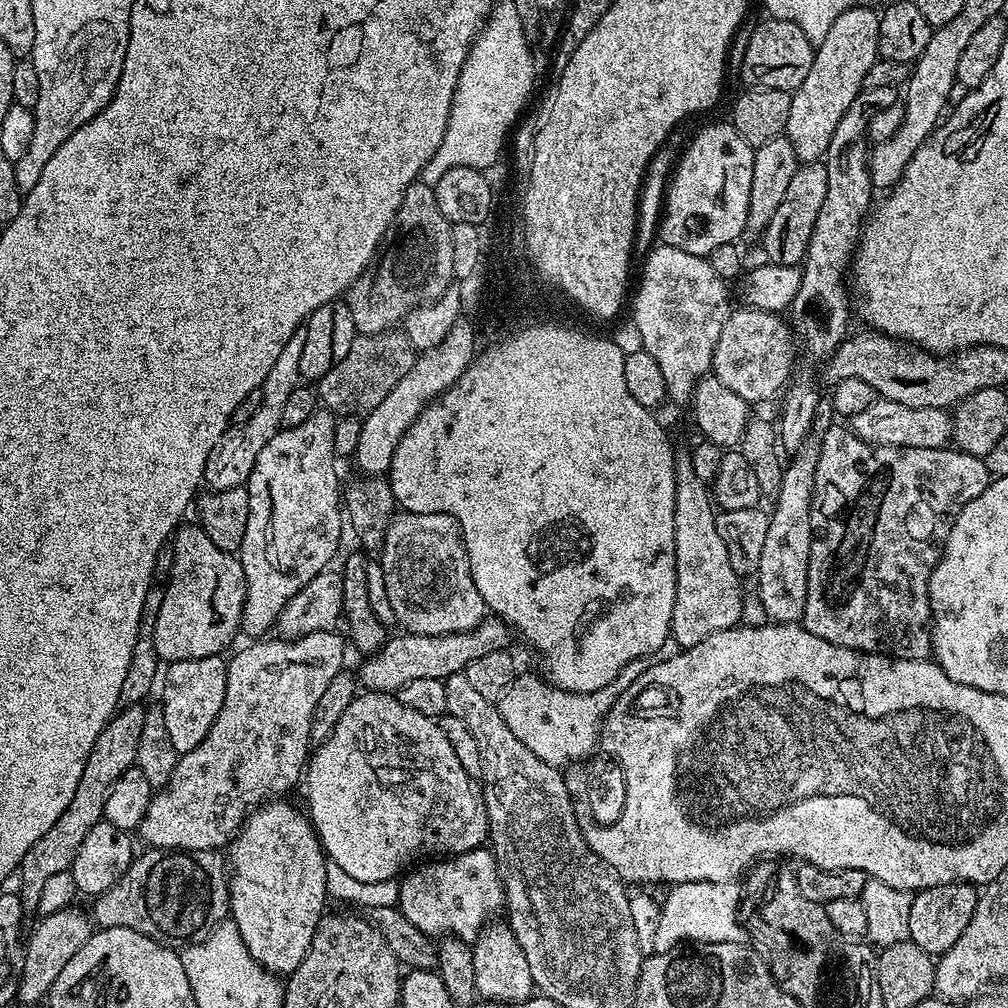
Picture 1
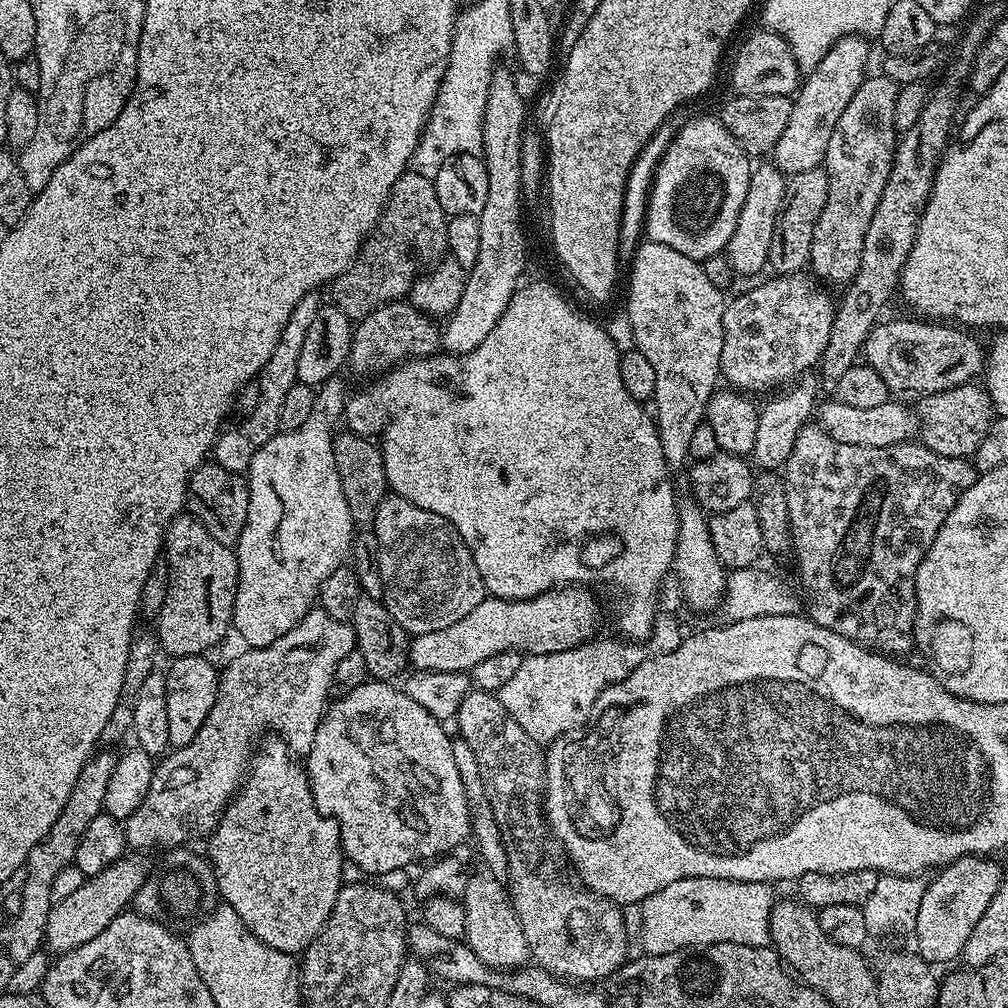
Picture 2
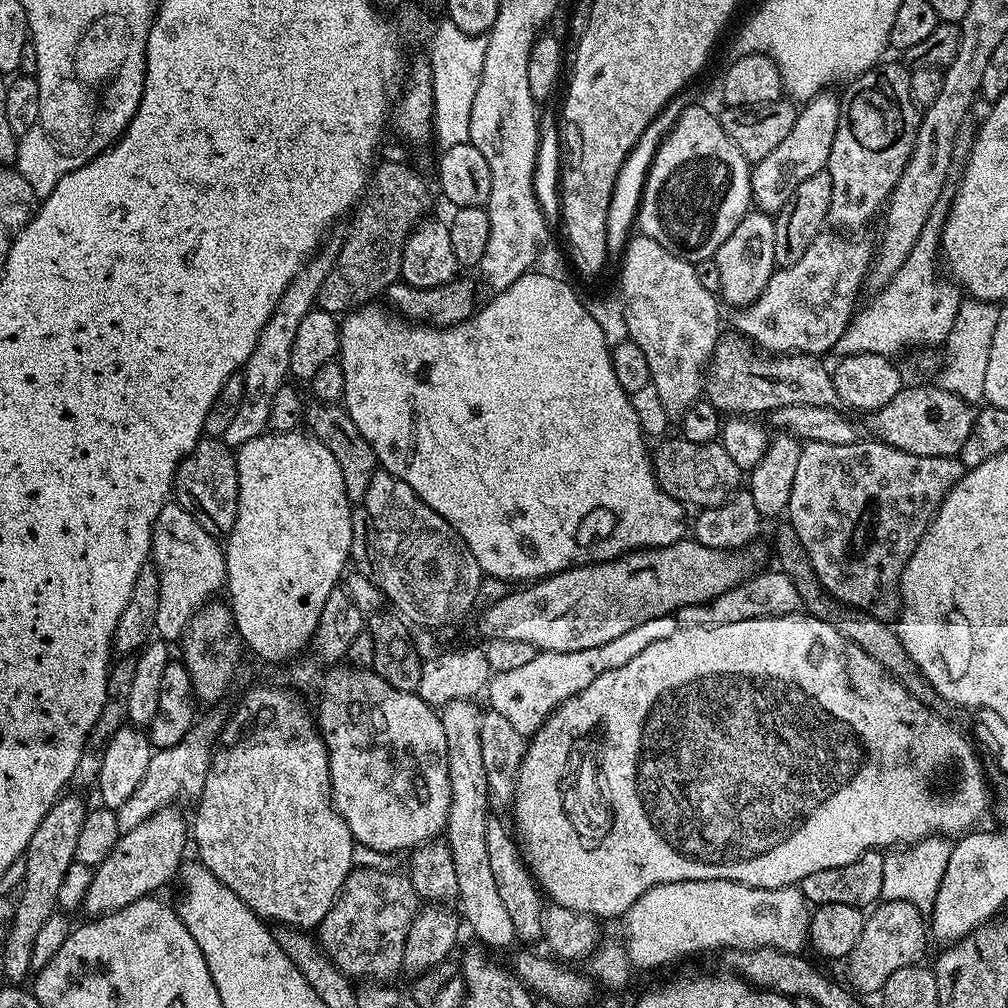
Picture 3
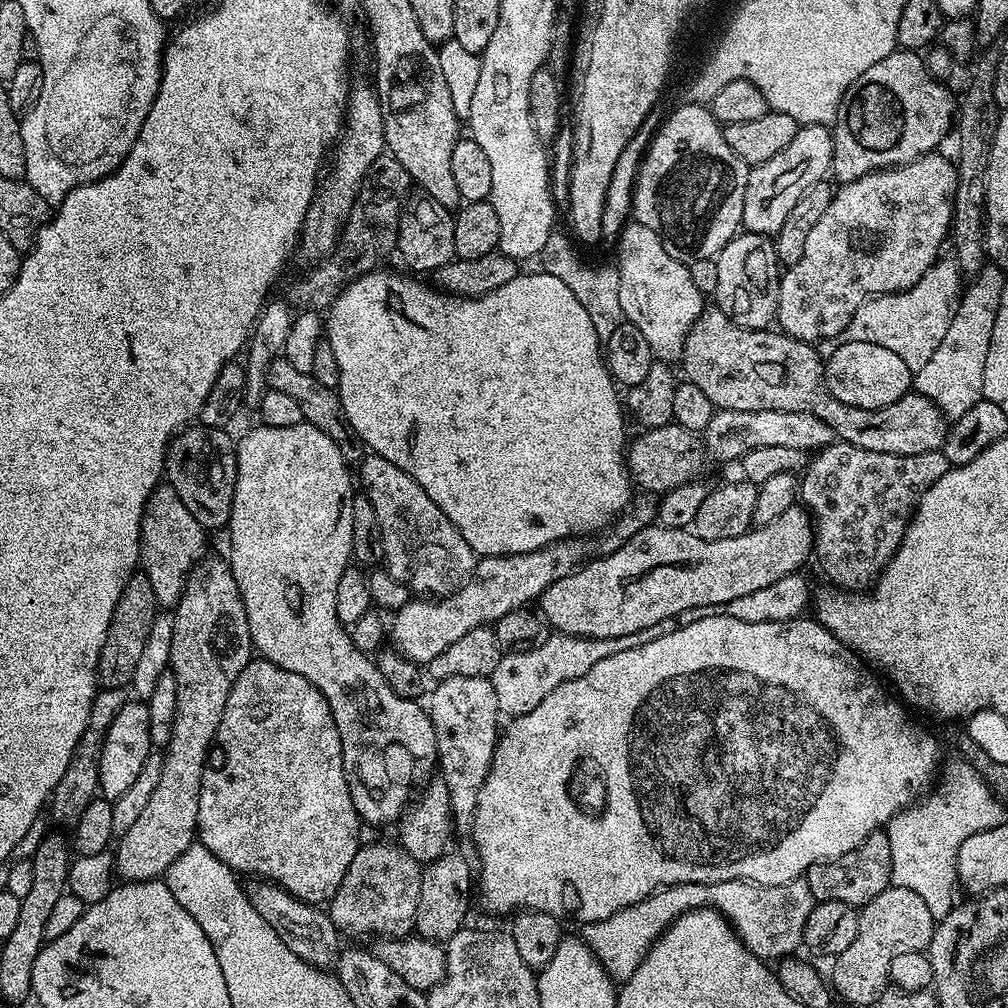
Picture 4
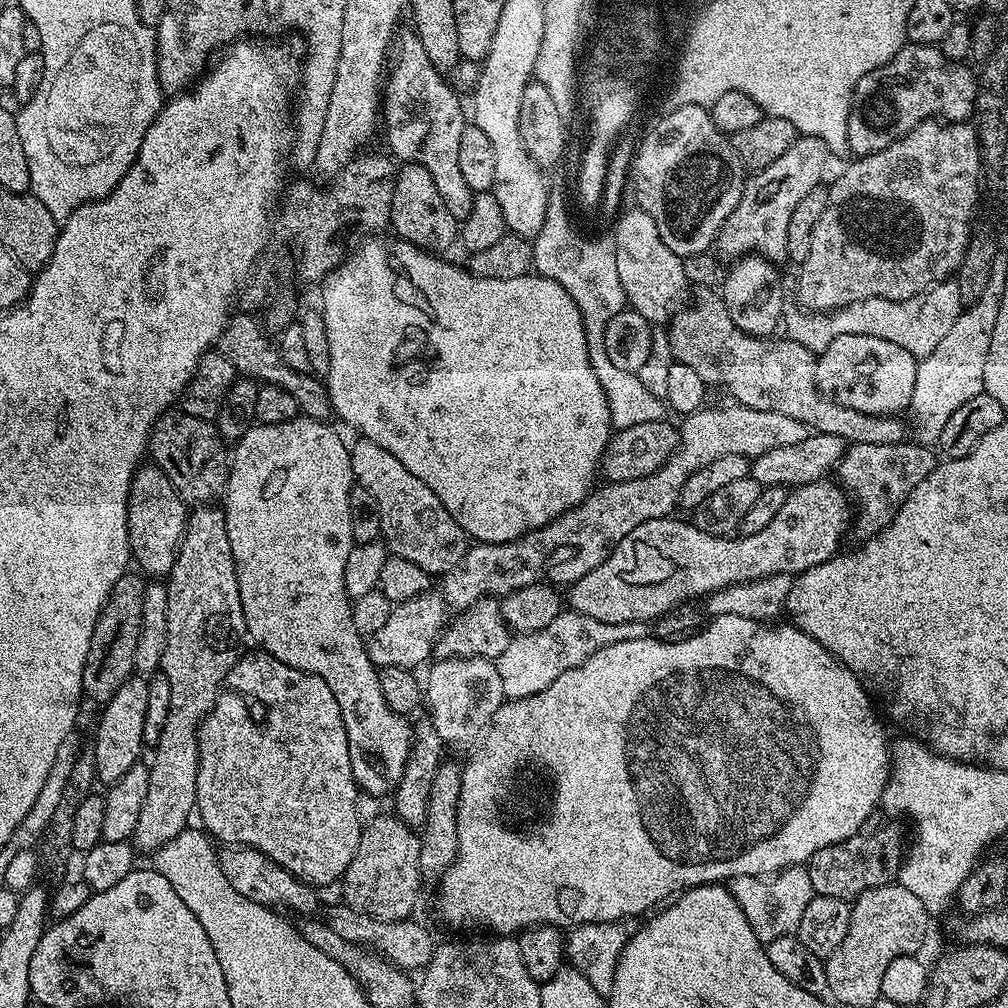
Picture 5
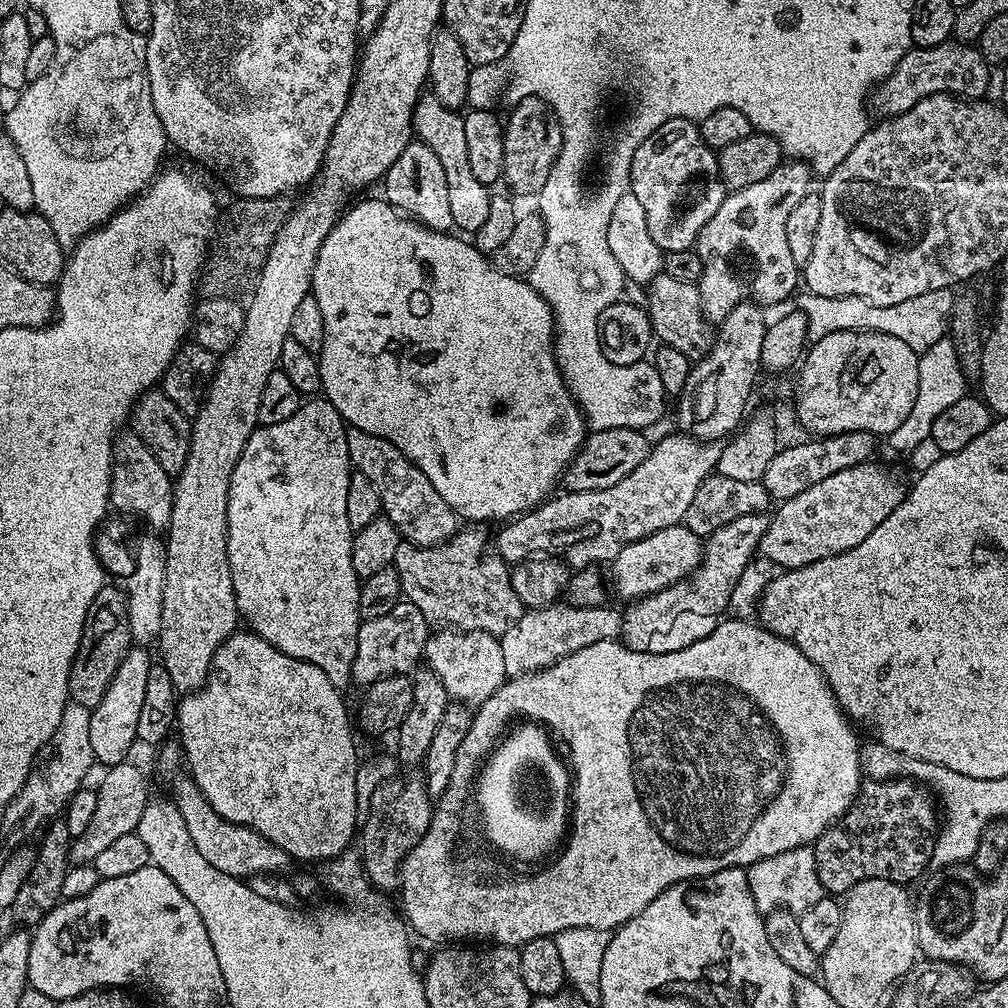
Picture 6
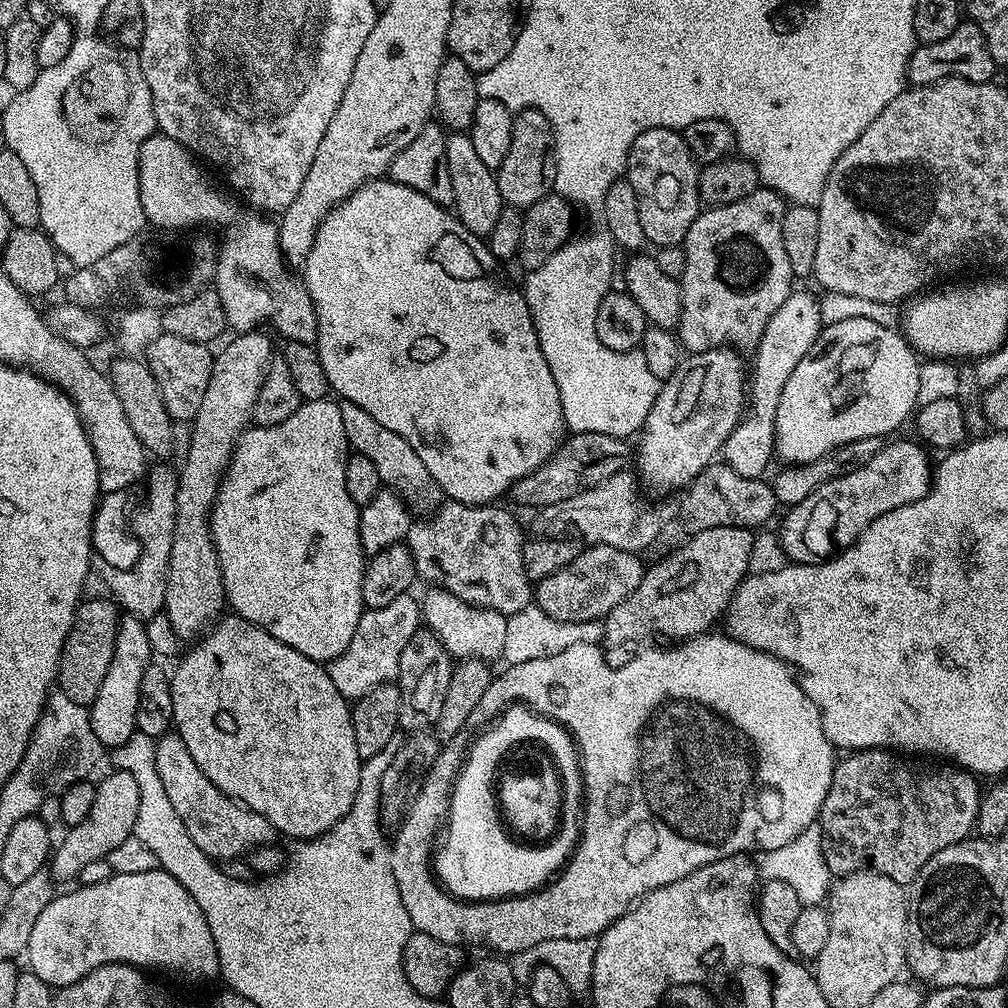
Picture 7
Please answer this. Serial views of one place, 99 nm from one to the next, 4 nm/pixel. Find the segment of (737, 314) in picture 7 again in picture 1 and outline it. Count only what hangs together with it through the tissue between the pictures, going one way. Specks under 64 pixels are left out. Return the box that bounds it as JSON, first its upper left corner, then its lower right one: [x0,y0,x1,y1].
[783,6,879,164]

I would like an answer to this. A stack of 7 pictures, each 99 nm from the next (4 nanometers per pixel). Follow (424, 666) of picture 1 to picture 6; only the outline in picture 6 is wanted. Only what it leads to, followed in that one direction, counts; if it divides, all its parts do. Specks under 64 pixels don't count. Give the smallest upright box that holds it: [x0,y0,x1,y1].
[610,462,906,602]

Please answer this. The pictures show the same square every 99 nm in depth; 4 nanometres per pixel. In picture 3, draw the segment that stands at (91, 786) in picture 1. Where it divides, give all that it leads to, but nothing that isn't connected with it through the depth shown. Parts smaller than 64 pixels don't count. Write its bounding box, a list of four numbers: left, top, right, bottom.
[2,795,89,982]

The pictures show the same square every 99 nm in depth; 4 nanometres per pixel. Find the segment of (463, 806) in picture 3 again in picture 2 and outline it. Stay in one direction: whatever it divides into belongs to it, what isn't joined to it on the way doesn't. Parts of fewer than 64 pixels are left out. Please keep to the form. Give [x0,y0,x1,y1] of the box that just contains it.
[462,866,530,970]

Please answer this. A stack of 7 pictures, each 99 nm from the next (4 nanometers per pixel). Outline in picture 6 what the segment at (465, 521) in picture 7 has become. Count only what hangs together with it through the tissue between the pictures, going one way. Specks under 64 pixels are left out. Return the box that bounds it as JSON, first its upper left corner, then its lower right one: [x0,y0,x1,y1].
[391,527,526,638]

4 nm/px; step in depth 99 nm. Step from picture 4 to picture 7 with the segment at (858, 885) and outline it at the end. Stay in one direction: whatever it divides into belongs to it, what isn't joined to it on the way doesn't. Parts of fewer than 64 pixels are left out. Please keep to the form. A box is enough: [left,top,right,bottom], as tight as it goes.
[818,748,982,886]

